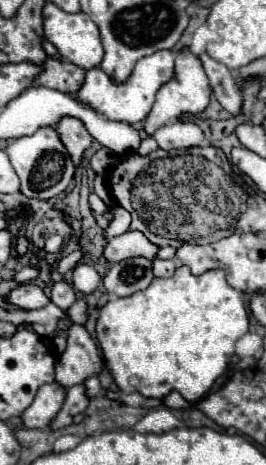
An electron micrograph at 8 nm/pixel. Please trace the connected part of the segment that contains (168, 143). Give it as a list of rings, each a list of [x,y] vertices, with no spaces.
[[[173,122],[155,132],[155,140],[163,150],[201,146],[203,138],[203,130],[195,122]]]

